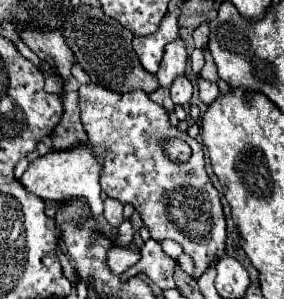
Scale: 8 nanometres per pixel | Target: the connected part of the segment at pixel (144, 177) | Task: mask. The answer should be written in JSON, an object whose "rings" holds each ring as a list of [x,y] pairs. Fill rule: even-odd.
{"rings":[[[84,84],[78,88],[78,96],[80,96],[78,106],[80,106],[82,126],[88,134],[94,156],[102,158],[102,174],[100,174],[102,192],[106,192],[110,198],[120,200],[122,204],[134,206],[134,210],[140,214],[144,226],[150,230],[154,240],[166,240],[166,238],[176,240],[184,248],[184,252],[192,256],[194,260],[192,278],[198,280],[214,260],[220,260],[226,254],[226,246],[224,246],[226,220],[224,220],[220,196],[204,170],[202,146],[194,138],[190,138],[186,132],[172,126],[166,110],[160,104],[152,102],[142,90],[120,94],[120,92],[106,90],[98,84]],[[162,138],[182,138],[184,142],[190,144],[192,158],[186,164],[172,164],[164,156],[164,150],[160,146]]]}

